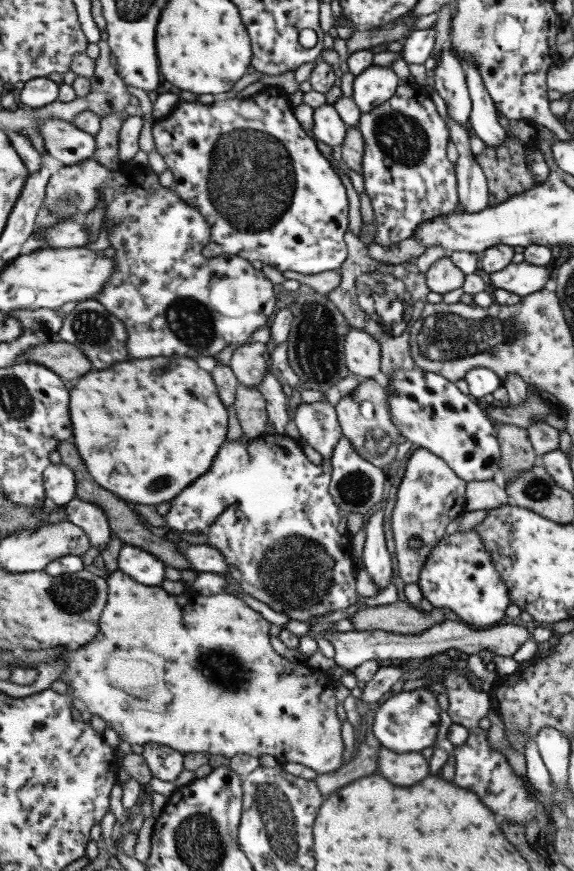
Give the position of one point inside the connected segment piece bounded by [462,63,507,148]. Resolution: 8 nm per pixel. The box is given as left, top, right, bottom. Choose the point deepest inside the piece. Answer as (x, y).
(483, 124)

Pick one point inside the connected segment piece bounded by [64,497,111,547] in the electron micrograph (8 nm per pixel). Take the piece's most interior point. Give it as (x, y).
(89, 517)

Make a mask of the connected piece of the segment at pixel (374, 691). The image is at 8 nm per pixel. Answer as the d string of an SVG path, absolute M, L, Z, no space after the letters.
M400 661L382 664L361 690L361 703L375 703L385 692L400 684Z

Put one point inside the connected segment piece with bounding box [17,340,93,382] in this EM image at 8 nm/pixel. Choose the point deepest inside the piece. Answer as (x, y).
(66, 359)

